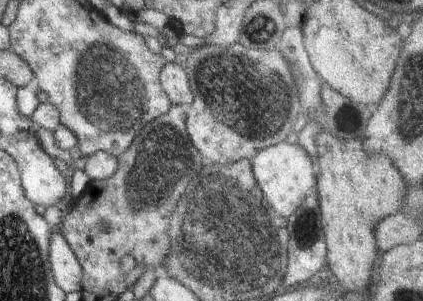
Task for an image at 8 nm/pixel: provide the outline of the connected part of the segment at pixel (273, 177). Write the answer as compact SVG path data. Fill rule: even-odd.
M279 143L279 145L262 149L251 159L251 165L263 197L267 199L267 203L274 212L279 213L283 218L293 215L293 211L301 205L301 201L318 182L318 173L315 173L316 163L311 165L311 157L307 157L299 145Z

